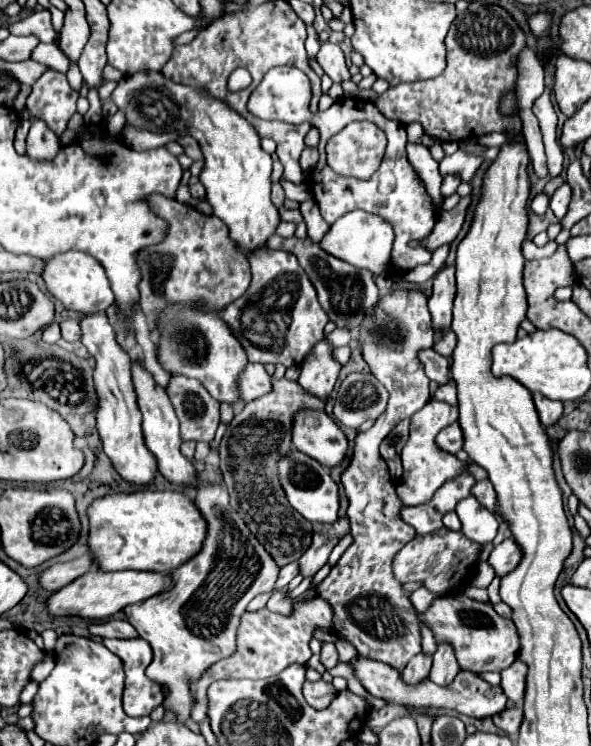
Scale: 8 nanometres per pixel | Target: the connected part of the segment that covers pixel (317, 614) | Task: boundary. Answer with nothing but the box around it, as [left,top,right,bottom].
[192,595,334,723]

